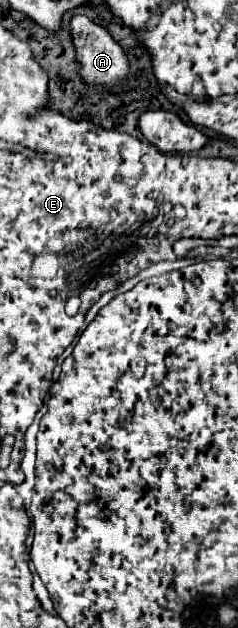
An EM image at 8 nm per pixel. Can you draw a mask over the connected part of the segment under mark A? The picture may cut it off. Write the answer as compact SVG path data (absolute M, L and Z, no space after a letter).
M74 16L70 26L72 26L74 48L78 54L78 64L82 66L80 68L82 78L86 78L86 82L90 82L90 84L108 84L108 86L124 82L128 76L128 58L126 58L122 46L104 28L100 28L86 16Z

